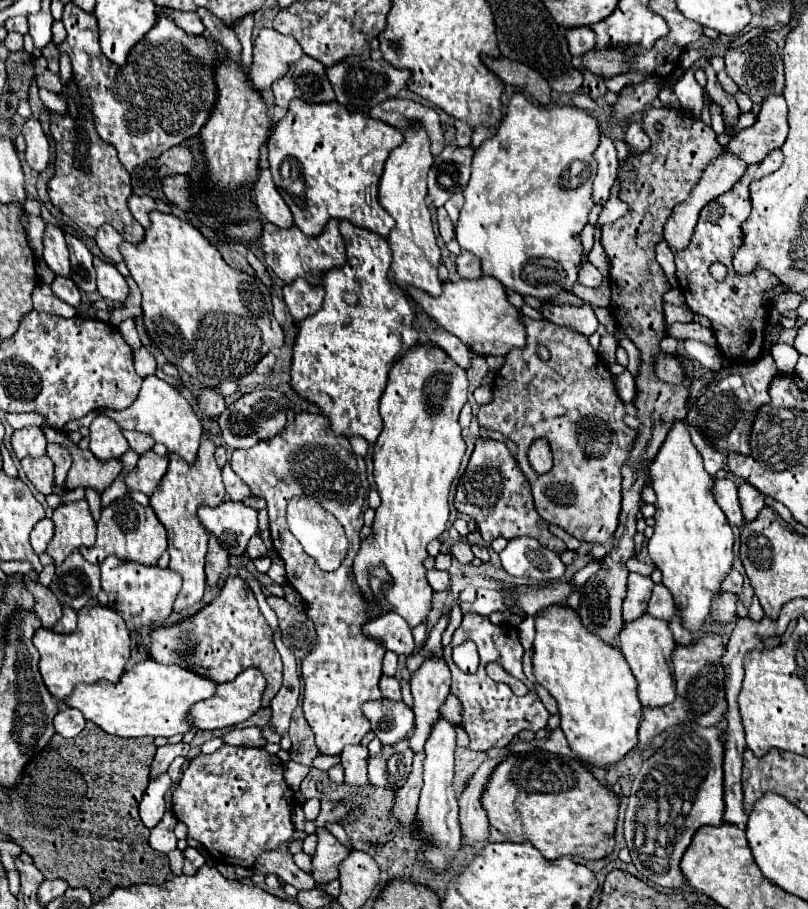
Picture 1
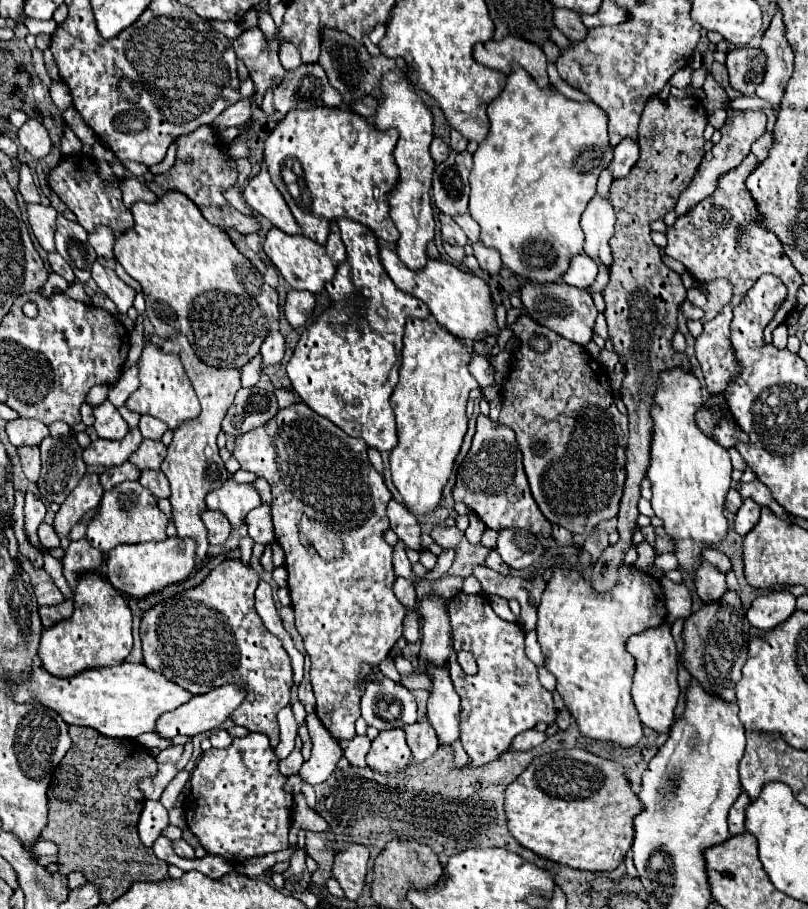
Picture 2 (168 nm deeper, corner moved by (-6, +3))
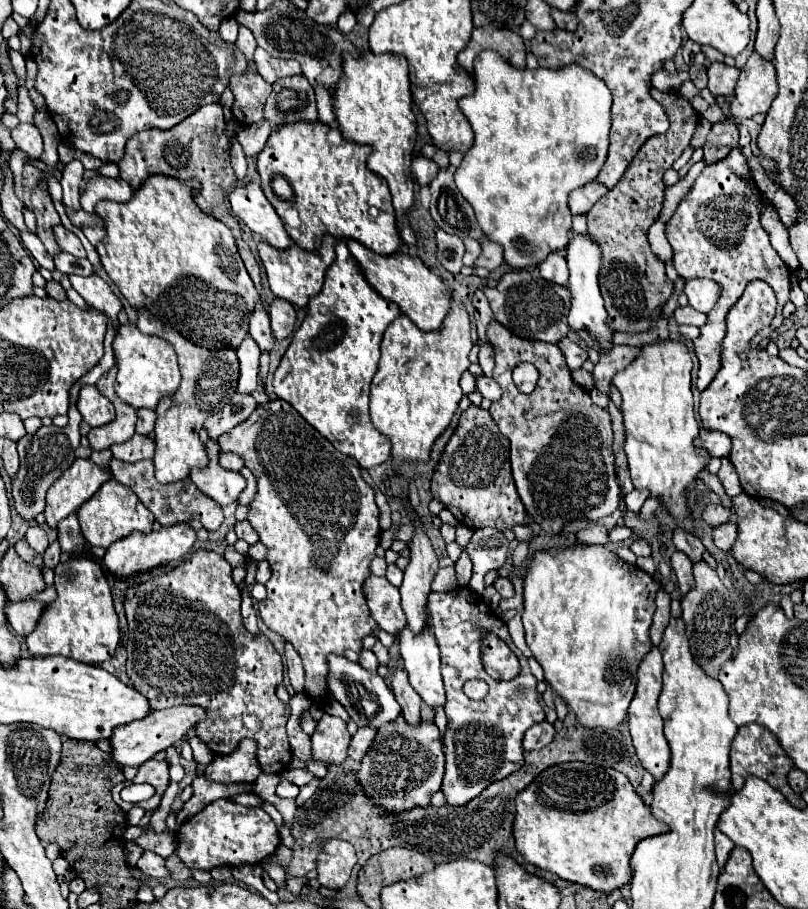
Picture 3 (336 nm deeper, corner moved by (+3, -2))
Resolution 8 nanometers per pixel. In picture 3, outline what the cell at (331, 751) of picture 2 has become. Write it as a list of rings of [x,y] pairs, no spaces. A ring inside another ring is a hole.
[[[289,769],[289,773],[285,777],[289,781],[293,781],[295,785],[299,785],[299,787],[303,787],[303,785],[307,785],[307,783],[311,783],[315,779],[315,775],[311,771],[307,771],[307,769]]]

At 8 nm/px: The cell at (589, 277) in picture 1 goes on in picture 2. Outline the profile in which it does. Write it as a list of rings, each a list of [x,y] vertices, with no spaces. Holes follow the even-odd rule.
[[[578,254],[570,258],[570,268],[566,276],[562,276],[562,280],[576,288],[588,288],[594,282],[596,274],[598,274],[598,266],[594,264],[594,260],[590,260],[584,254]]]

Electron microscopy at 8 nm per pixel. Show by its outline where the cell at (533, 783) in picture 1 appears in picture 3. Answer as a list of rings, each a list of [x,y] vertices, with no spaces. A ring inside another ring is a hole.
[[[569,761],[547,767],[545,773],[539,773],[533,783],[521,789],[515,797],[513,837],[517,851],[525,857],[525,861],[539,869],[555,873],[559,879],[579,883],[603,893],[609,893],[629,883],[629,857],[637,841],[663,831],[669,831],[667,825],[657,821],[649,813],[647,805],[635,793],[633,785],[623,773],[581,761]]]

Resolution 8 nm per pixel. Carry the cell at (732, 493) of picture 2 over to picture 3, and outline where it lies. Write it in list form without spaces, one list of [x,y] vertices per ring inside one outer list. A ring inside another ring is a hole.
[[[707,505],[705,511],[703,511],[703,519],[705,519],[709,525],[713,525],[713,527],[727,523],[729,517],[731,517],[731,511],[725,509],[723,505]]]

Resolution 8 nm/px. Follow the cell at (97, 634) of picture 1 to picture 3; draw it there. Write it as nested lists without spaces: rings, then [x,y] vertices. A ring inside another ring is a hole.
[[[89,557],[67,559],[55,567],[55,587],[59,593],[57,601],[47,605],[35,631],[25,639],[29,653],[33,657],[61,655],[93,665],[101,665],[111,659],[121,635],[113,595],[101,565]]]

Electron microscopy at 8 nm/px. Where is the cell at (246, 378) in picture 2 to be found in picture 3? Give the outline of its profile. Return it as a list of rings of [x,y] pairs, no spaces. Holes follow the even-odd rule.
[[[245,337],[243,343],[237,349],[239,359],[239,387],[241,393],[253,393],[257,387],[257,375],[259,375],[259,355],[257,343],[251,337]]]

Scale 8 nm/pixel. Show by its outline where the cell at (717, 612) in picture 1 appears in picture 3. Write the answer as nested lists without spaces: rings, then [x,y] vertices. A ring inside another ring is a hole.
[[[675,551],[673,557],[671,557],[671,567],[677,575],[677,583],[679,583],[679,589],[683,595],[687,595],[693,585],[695,585],[695,579],[693,579],[693,563],[689,561],[689,557],[685,557],[685,553],[681,551]]]

